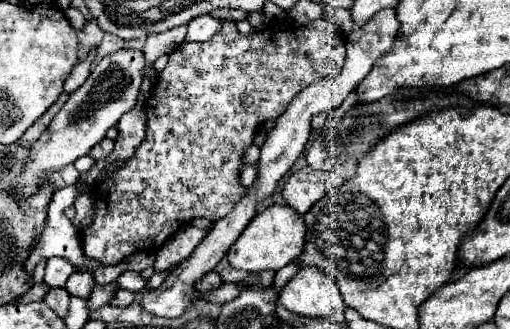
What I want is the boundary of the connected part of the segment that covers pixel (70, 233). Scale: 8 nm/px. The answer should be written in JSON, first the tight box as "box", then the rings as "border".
{"box":[24,184,104,272],"border":[[[76,184],[64,186],[54,192],[54,198],[48,208],[46,230],[44,230],[42,238],[36,242],[30,258],[26,260],[26,266],[24,266],[26,272],[32,272],[34,266],[42,258],[52,258],[52,256],[62,256],[62,258],[70,260],[76,268],[78,266],[90,266],[90,268],[104,266],[104,264],[98,264],[84,256],[80,234],[64,214],[64,210],[68,206],[72,206],[80,194],[82,194],[82,188],[76,188]]]}

